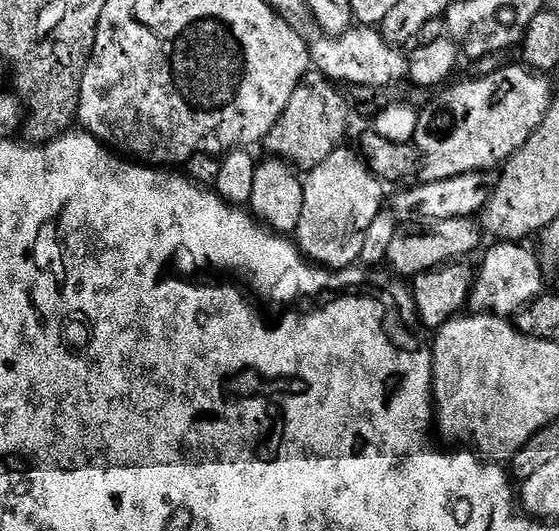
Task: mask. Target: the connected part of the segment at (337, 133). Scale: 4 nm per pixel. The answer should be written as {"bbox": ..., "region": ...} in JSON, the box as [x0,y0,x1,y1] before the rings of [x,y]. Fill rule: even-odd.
{"bbox":[263,71,350,171],"region":[[[312,71],[303,77],[294,87],[294,95],[290,95],[290,103],[286,103],[286,111],[270,127],[270,131],[264,136],[263,148],[268,148],[268,153],[273,158],[279,158],[300,171],[307,171],[318,167],[326,155],[341,148],[344,132],[348,129],[348,109],[350,101],[333,82]]]}

